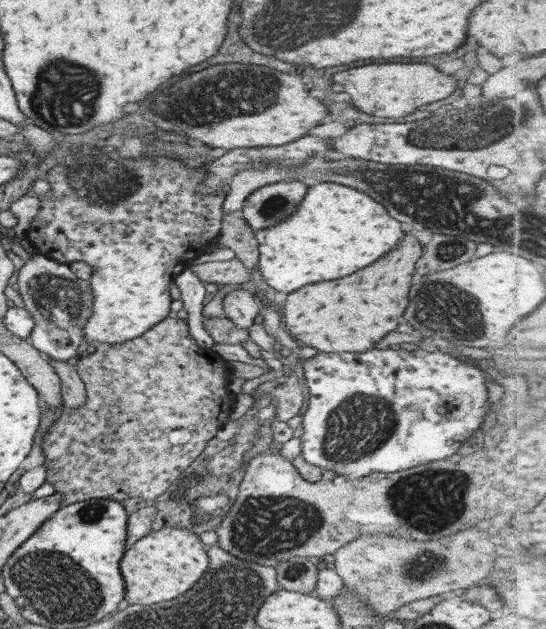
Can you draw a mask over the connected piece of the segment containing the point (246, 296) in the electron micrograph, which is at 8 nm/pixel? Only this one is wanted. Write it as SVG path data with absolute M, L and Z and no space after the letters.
M242 289L231 290L222 300L222 313L236 327L248 329L259 314L259 302L250 292Z

